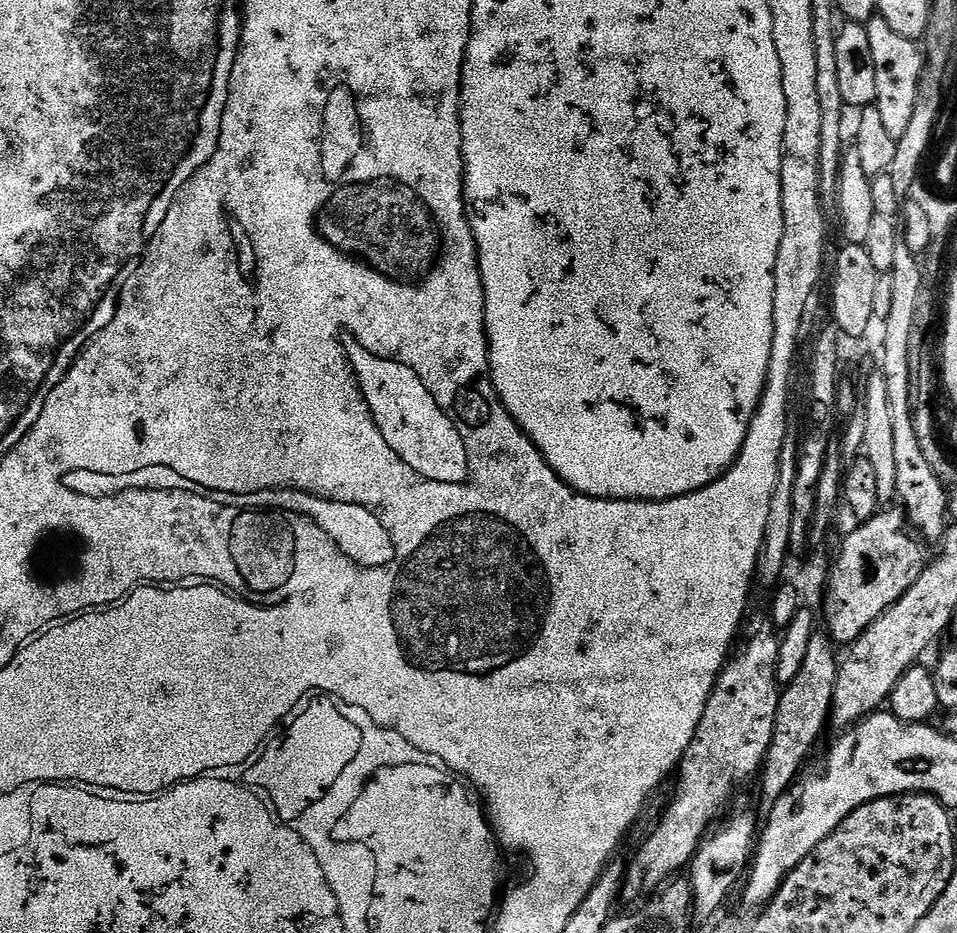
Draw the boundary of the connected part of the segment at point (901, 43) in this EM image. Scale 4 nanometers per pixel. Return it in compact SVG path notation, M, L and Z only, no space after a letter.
M875 15L866 25L870 34L870 46L874 49L874 70L878 74L878 94L874 107L882 114L882 122L890 138L900 140L909 129L910 118L914 115L918 101L919 82L925 68L925 53L921 45L910 38L902 38L890 27L890 22Z

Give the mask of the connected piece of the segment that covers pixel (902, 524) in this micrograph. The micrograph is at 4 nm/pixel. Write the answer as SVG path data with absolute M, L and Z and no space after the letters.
M885 507L883 510L877 511L876 515L872 516L871 519L857 523L855 526L857 528L845 538L840 546L840 554L836 558L836 566L833 568L832 578L828 582L828 593L824 596L824 616L822 612L822 620L828 623L824 623L827 633L832 637L833 641L840 646L841 644L845 644L845 646L855 644L856 640L867 628L874 622L878 622L878 618L882 618L882 614L886 614L886 610L890 610L890 606L897 604L906 594L906 590L910 590L910 586L914 586L914 582L918 582L918 578L924 573L925 568L927 568L930 563L930 555L928 556L928 548L930 548L929 541L925 540L919 529L908 520L908 516L903 507Z

